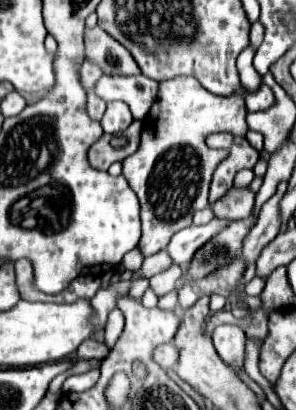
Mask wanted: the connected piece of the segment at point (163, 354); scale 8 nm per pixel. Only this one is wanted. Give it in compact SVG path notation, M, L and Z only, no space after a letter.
M167 343L167 345L159 345L159 349L155 349L155 361L163 367L163 369L171 369L177 365L179 359L179 351L175 345Z

